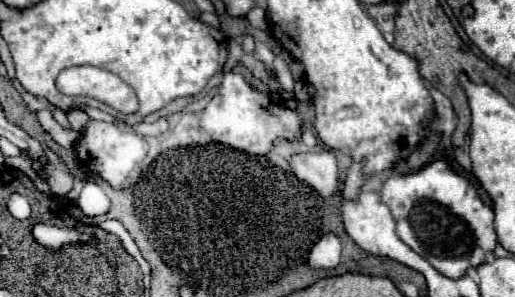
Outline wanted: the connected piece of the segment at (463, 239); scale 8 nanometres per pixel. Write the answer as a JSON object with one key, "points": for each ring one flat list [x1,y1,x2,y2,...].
{"points":[[440,157,408,175,390,175,378,191,394,215,398,237,422,255,444,277,458,279,468,267,478,267,498,245,494,231,494,211,484,205,466,173]]}

